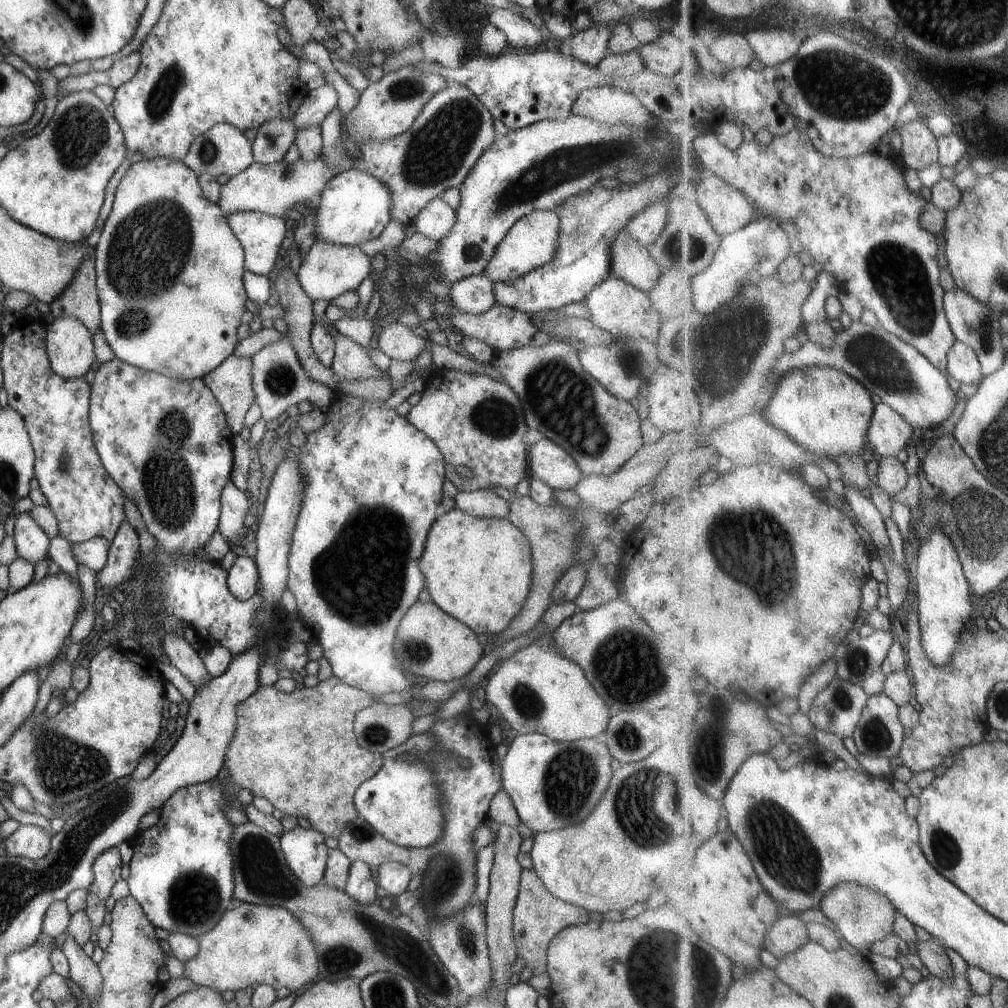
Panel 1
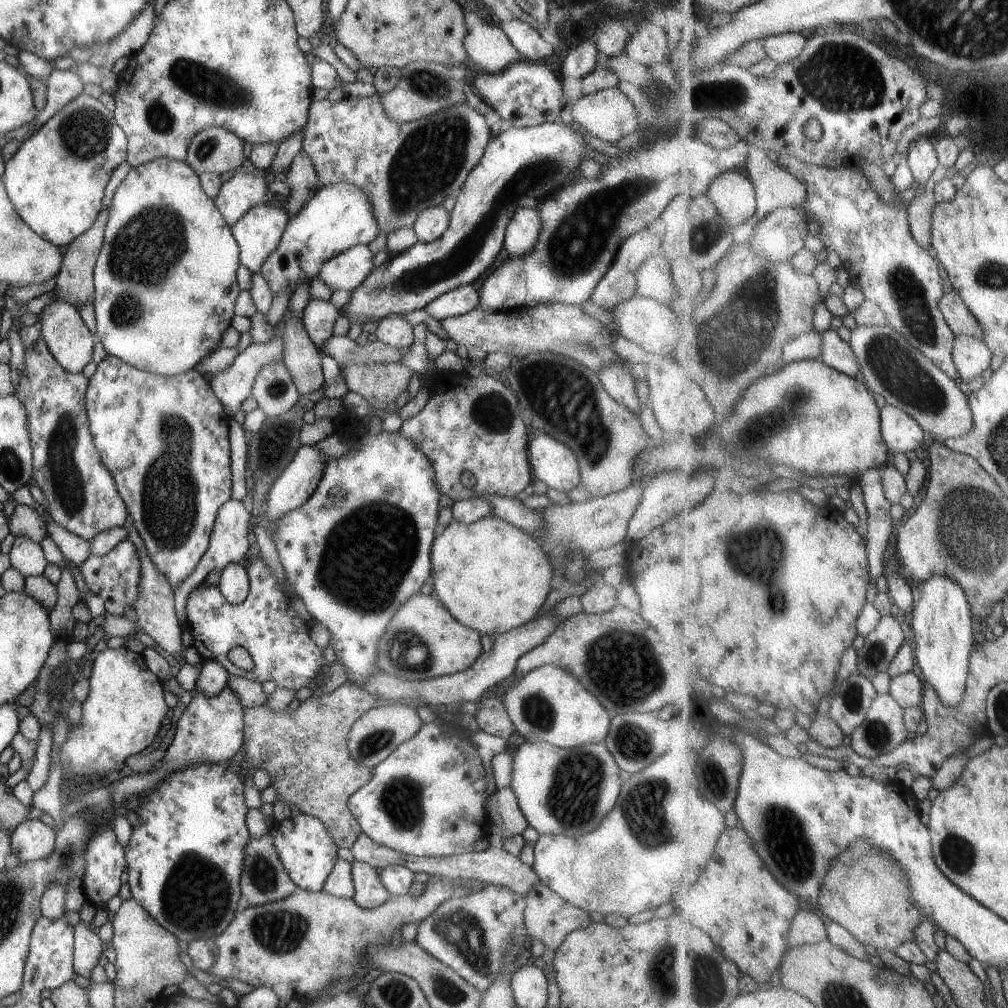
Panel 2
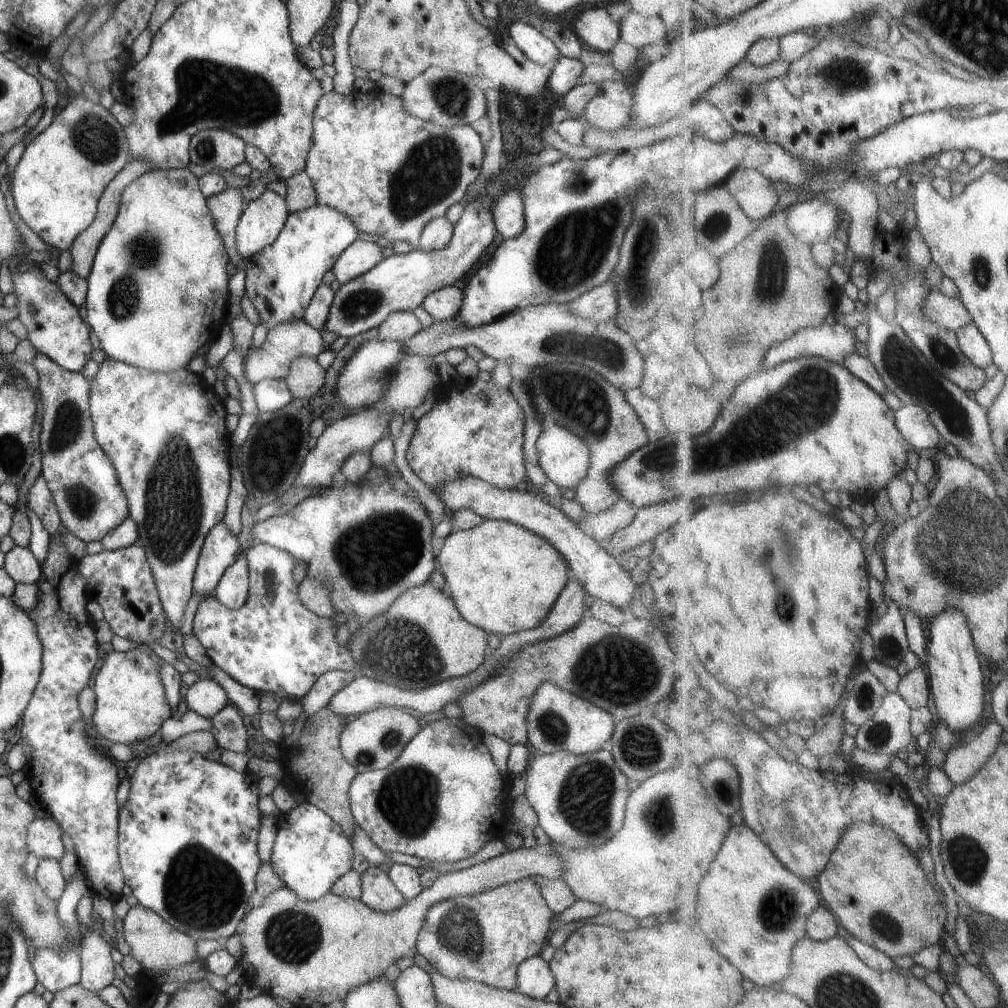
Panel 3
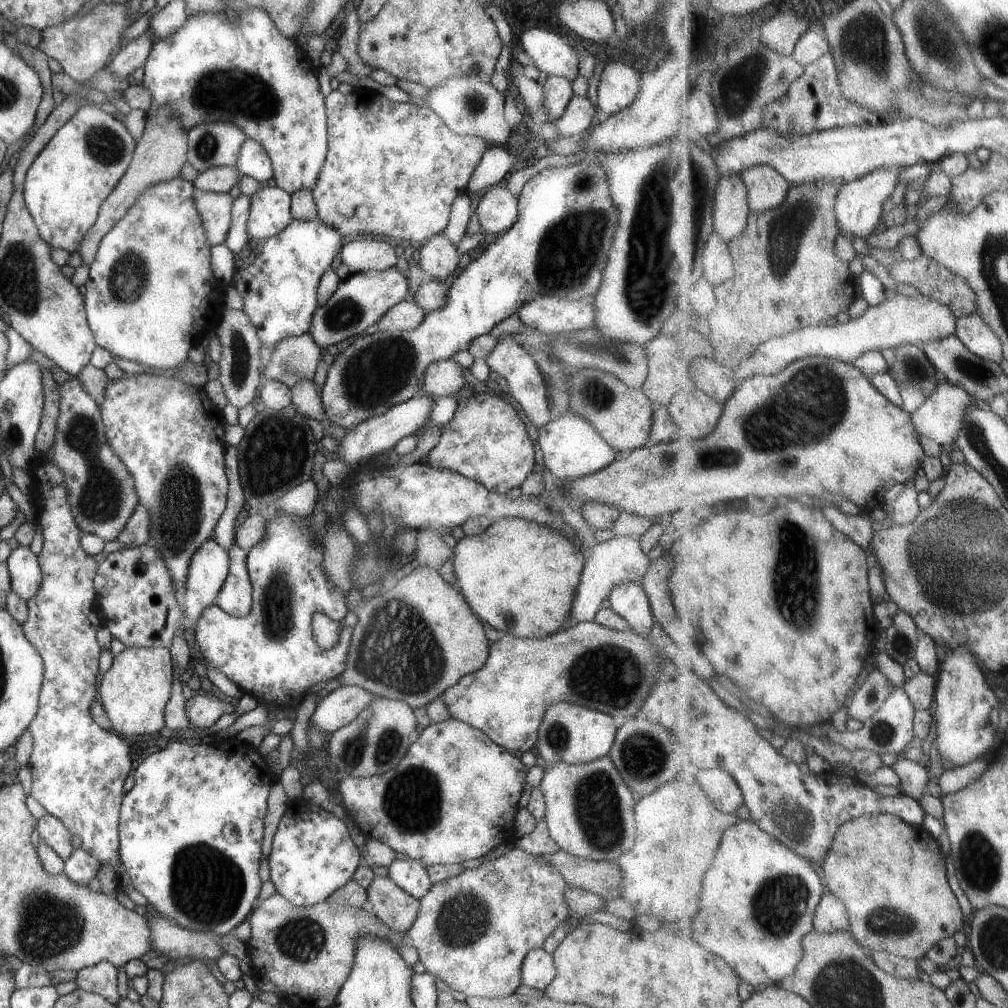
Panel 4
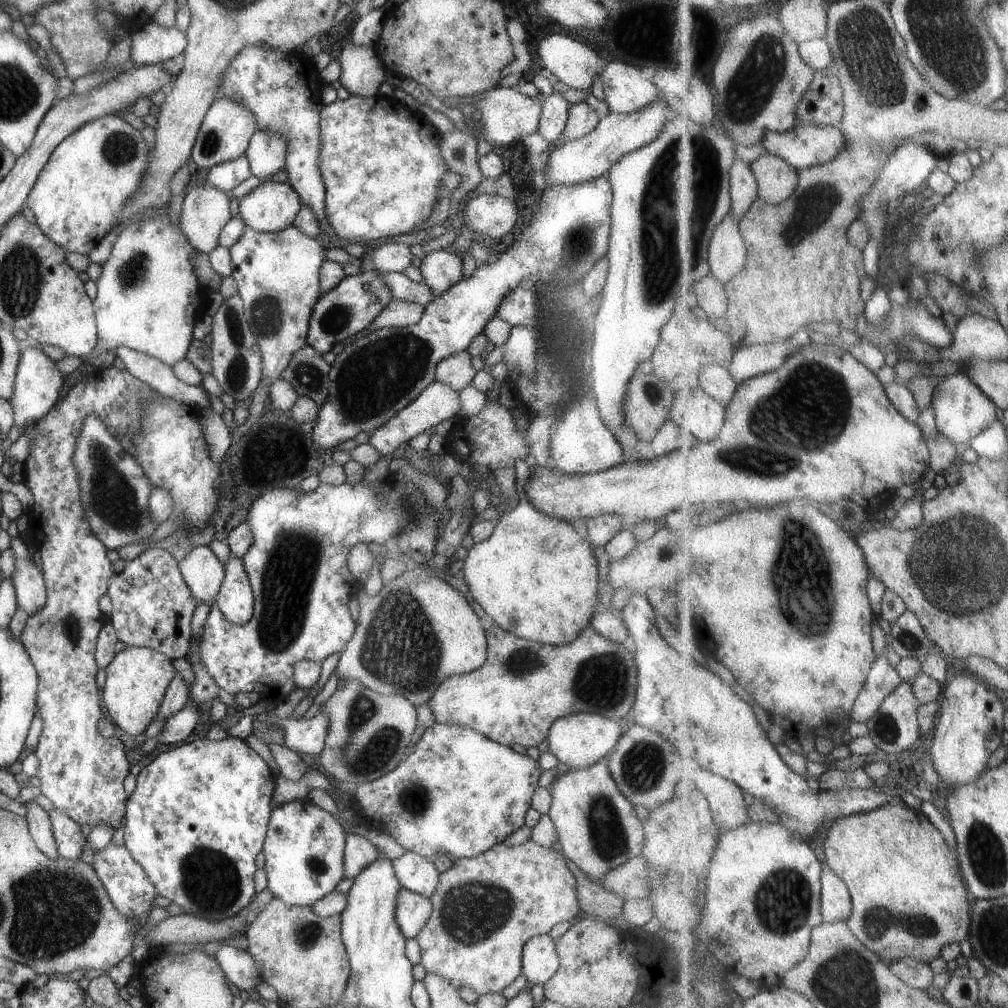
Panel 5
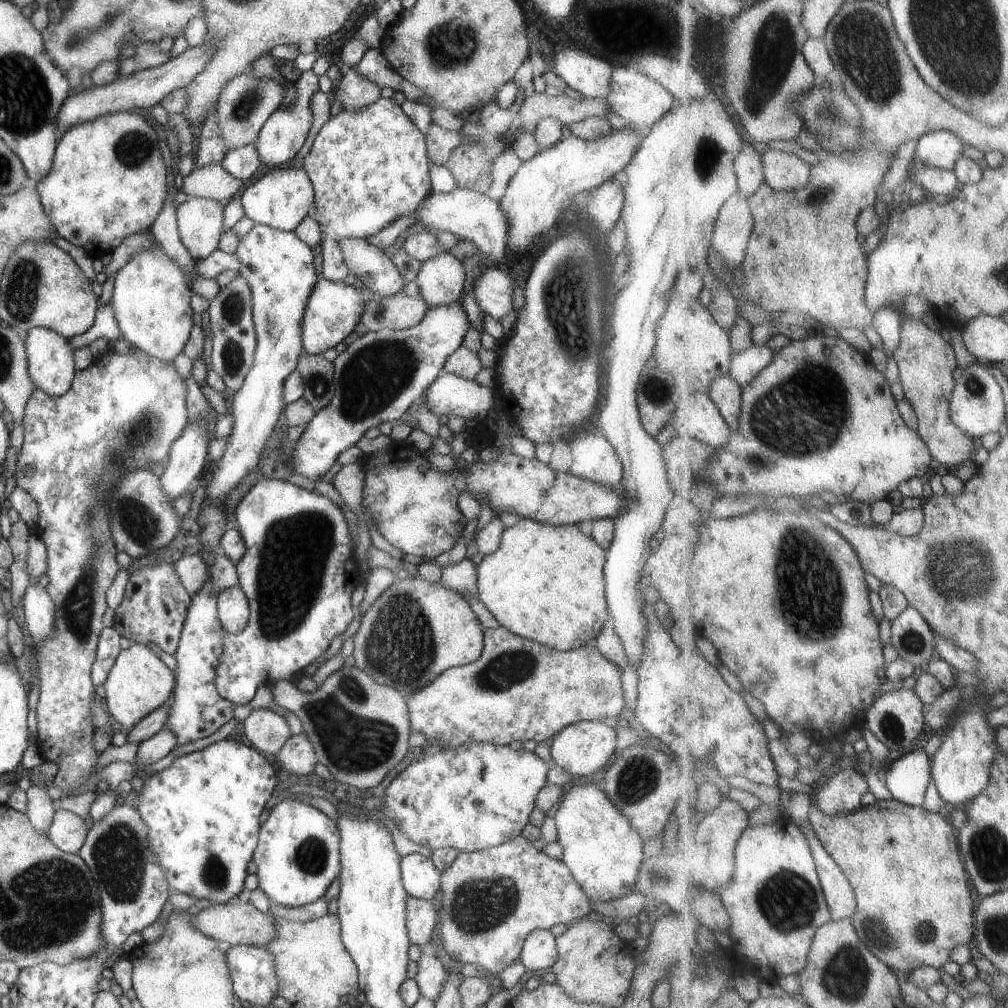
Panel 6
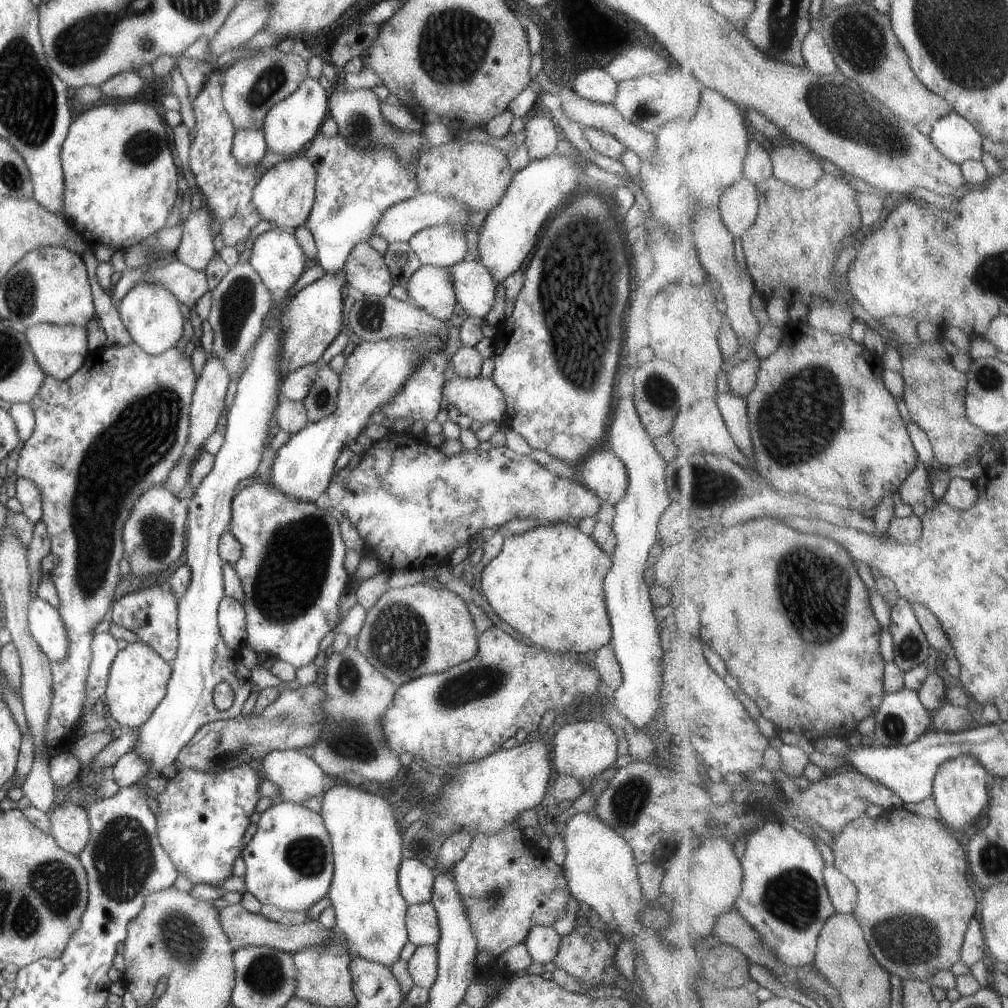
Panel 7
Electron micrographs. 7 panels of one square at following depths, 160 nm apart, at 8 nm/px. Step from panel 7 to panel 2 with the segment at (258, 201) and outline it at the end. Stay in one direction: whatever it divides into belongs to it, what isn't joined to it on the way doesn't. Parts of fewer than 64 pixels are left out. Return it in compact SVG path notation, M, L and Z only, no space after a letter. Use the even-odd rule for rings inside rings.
M270 202L248 208L230 226L239 249L239 264L250 273L258 272L260 264L279 242L289 219L287 213Z

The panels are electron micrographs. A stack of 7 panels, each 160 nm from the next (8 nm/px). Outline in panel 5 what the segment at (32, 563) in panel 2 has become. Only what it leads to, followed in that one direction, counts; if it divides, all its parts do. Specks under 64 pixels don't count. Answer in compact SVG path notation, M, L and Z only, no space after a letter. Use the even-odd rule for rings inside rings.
M20 536L10 539L10 547L15 557L15 568L11 578L16 606L31 616L46 603L44 580L35 568L29 548Z

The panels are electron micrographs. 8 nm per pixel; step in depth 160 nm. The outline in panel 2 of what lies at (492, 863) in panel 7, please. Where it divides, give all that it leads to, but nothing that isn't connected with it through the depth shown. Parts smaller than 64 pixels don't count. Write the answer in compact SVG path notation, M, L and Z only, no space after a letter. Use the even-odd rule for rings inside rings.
M484 886L461 898L450 898L439 904L417 926L414 942L483 993L500 972L501 961L508 960L504 948L507 937L514 935L519 954L524 951L523 944L527 939L523 922L525 903L524 896L507 887Z

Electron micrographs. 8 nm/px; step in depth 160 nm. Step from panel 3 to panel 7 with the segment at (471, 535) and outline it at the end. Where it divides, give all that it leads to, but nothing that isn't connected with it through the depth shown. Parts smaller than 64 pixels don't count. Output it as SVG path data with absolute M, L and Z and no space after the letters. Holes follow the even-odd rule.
M559 522L535 526L522 534L505 537L497 556L485 562L479 590L493 612L525 636L529 643L551 653L593 654L610 642L610 624L605 608L602 584L611 557L603 552L591 536L586 536L575 523Z

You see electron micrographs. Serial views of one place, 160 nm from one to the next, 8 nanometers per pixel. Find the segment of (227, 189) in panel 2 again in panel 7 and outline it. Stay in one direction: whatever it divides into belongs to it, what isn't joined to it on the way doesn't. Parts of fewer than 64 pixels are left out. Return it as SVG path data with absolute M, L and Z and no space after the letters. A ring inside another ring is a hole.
M205 203L195 212L189 212L182 224L180 243L172 249L175 258L194 271L201 271L215 250L209 224L213 222Z

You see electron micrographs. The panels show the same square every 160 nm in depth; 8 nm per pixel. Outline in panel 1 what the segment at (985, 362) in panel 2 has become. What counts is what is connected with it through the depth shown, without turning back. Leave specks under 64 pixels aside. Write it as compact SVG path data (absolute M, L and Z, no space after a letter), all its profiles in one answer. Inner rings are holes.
M956 341L948 353L947 368L947 375L952 382L972 390L985 378L975 350L960 341Z

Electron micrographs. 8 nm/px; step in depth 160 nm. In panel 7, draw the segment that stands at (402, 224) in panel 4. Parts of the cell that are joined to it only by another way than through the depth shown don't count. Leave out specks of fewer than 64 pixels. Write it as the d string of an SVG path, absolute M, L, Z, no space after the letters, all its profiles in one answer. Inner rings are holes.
M318 132L306 145L304 155L314 166L317 181L314 186L314 201L309 216L303 224L309 229L316 246L315 262L318 262L318 265L327 274L339 274L343 271L342 266L349 251L357 243L361 243L370 237L370 232L377 222L380 212L396 202L417 194L415 175L419 154L416 155L413 163L403 167L391 149L375 147L364 151L348 145L347 141L339 134L327 138Z

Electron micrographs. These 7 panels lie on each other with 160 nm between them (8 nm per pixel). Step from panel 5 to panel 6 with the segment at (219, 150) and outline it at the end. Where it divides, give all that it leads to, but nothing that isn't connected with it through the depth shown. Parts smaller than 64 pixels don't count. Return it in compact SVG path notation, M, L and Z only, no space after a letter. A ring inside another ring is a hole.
M249 67L232 76L221 88L216 100L220 135L229 149L254 142L267 117L279 106L284 88L274 78L256 77Z

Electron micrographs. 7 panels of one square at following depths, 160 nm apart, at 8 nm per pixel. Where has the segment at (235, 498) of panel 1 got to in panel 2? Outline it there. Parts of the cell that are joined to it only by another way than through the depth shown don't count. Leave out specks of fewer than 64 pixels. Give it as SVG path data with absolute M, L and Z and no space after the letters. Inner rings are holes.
M227 499L215 513L215 520L210 532L210 537L208 540L207 548L205 552L201 555L201 558L196 562L195 568L189 573L189 576L182 582L179 583L179 586L174 590L174 611L176 612L176 617L179 620L179 624L185 620L185 610L183 610L183 604L186 602L186 598L190 591L192 591L195 587L197 587L201 582L203 582L205 576L209 574L209 572L213 572L213 570L222 570L222 568L229 563L239 563L246 556L247 549L249 548L249 540L247 537L250 536L248 525L249 518L251 518L252 513L248 513L245 511L245 508L241 505L241 501L236 501L235 499Z

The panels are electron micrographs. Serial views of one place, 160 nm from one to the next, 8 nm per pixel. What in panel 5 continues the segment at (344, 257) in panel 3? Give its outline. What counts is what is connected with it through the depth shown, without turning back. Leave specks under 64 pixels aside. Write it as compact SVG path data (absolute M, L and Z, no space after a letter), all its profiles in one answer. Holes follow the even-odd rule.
M400 242L383 244L371 252L371 264L374 272L402 271L414 256L409 251L409 246Z

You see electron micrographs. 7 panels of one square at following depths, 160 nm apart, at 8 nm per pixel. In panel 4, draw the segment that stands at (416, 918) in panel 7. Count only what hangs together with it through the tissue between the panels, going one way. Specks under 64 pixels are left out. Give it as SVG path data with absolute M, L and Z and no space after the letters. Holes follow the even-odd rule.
M374 876L366 889L366 909L385 926L400 935L405 934L417 916L419 899L408 895L389 877Z

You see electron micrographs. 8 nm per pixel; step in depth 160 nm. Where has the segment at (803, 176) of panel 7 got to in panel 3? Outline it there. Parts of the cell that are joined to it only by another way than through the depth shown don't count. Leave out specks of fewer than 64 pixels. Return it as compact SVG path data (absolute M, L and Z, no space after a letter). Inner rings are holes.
M739 169L726 180L725 186L756 223L770 217L779 204L774 182L758 170Z

